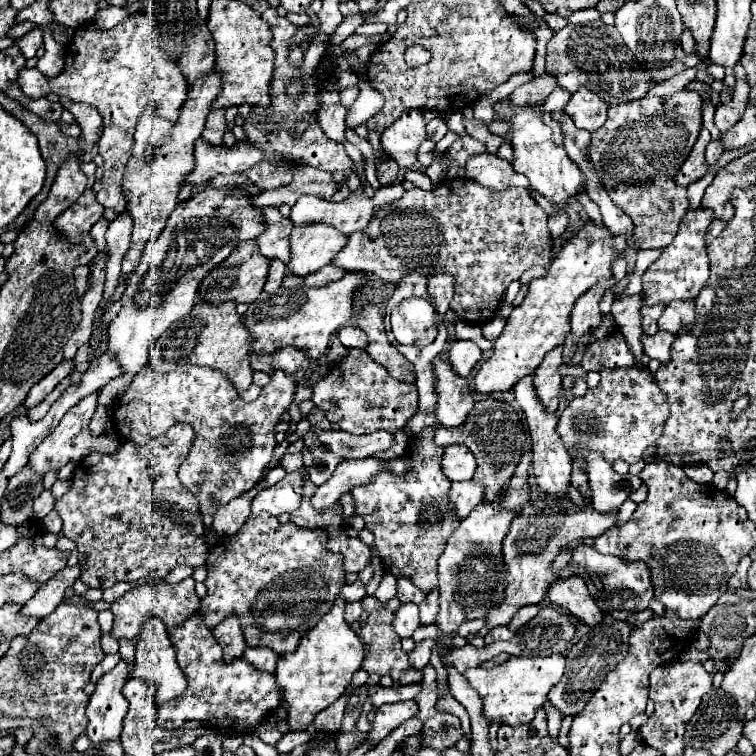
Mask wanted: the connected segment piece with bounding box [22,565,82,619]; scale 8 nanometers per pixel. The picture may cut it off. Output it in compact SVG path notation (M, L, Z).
M80 565L62 569L56 577L52 577L38 589L38 593L32 597L32 601L24 603L22 613L30 615L30 617L40 617L40 619L46 617L48 613L52 613L64 601L64 591L70 589L76 583L76 579L80 579L80 573L82 573Z

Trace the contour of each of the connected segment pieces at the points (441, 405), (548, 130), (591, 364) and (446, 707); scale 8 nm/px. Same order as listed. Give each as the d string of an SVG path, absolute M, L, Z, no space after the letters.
M436 357L432 361L436 373L436 417L444 427L458 427L474 407L474 395L468 381L452 371L446 359Z
M502 99L494 103L494 111L498 113L498 119L506 121L510 125L510 145L514 149L512 167L526 175L532 183L532 189L536 189L540 195L544 195L550 203L566 205L570 203L576 193L582 189L582 173L570 161L570 157L564 153L564 133L560 129L560 123L552 117L550 111L544 111L544 105L524 105L516 107L510 105L508 99Z
M610 333L604 339L588 345L582 367L588 371L600 371L604 367L632 367L634 365L634 353L626 345L626 339L622 333Z
M448 695L448 697L442 697L438 699L436 708L440 711L451 713L460 719L463 733L469 738L471 744L471 723L468 713L464 707L462 707L460 703L458 703L454 698L450 698L450 695Z

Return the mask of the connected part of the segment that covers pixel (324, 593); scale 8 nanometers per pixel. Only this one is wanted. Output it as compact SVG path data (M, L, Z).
M260 513L260 515L256 515L256 517L248 517L248 521L240 527L240 531L236 533L236 535L230 535L230 537L226 537L220 545L218 545L220 549L210 549L210 555L208 555L208 561L206 561L206 569L208 569L208 577L206 577L206 581L204 581L204 585L208 587L208 593L206 593L206 597L200 601L200 613L202 613L202 617L204 617L204 623L210 627L210 629L214 629L220 621L224 621L226 617L230 617L230 615L236 615L240 621L242 621L242 631L244 631L244 637L246 637L246 643L250 645L250 647L272 647L276 653L280 653L280 655L284 655L284 653L292 653L296 647L298 647L298 643L300 643L300 639L318 623L318 619L324 615L324 613L328 613L330 611L330 607L334 605L334 599L340 595L340 587L346 583L346 573L342 571L342 567L344 567L344 557L340 557L340 553L332 553L332 551L328 551L326 549L326 545L324 545L324 529L304 529L304 527L298 527L296 523L286 523L286 525L282 525L274 515L270 515L270 513Z

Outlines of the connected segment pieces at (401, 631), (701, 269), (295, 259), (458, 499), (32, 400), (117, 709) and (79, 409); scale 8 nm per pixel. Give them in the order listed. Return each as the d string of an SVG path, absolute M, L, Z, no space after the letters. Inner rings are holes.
M412 603L400 605L400 609L398 609L396 615L394 615L392 627L394 627L394 631L396 631L400 637L412 637L412 633L420 627L418 605L412 605Z
M698 207L688 209L688 213L680 221L680 229L674 237L674 241L662 251L660 259L648 267L648 271L642 275L642 293L650 305L664 303L668 305L674 299L686 301L698 297L700 289L704 287L708 279L708 253L706 253L706 231L712 223L712 211Z
M312 223L306 227L294 227L290 235L292 261L288 263L288 269L300 277L306 277L328 265L346 243L348 235L340 233L332 225Z
M460 481L452 483L450 489L450 501L456 505L456 515L460 519L466 519L470 511L484 499L484 485L476 481Z
M62 361L52 373L48 373L48 377L44 377L42 381L38 381L32 389L30 389L30 393L28 393L28 397L24 399L24 407L26 409L32 409L32 407L36 407L36 405L40 405L40 401L72 371L72 365L74 365L74 361Z
M120 661L96 683L96 693L90 697L90 705L86 709L86 715L90 719L86 733L92 743L120 737L122 721L128 711L128 701L122 695L122 687L130 675L132 661Z
M92 393L92 395L84 397L78 405L74 405L74 407L62 417L62 421L58 423L58 427L52 431L52 437L44 439L42 445L36 447L36 451L30 455L28 465L30 465L36 473L44 475L44 473L50 471L50 469L60 469L60 467L64 467L68 461L74 461L74 463L76 463L76 461L80 461L82 457L94 453L94 451L98 451L98 453L116 453L116 449L118 449L118 441L116 441L116 439L112 439L112 437L92 437L90 431L88 431L88 423L90 423L90 419L92 419L96 407L98 407L98 393Z

